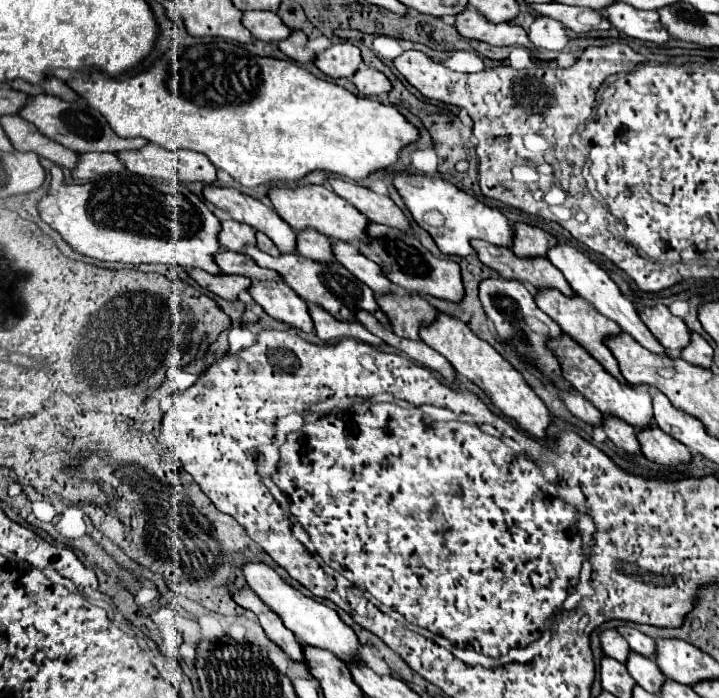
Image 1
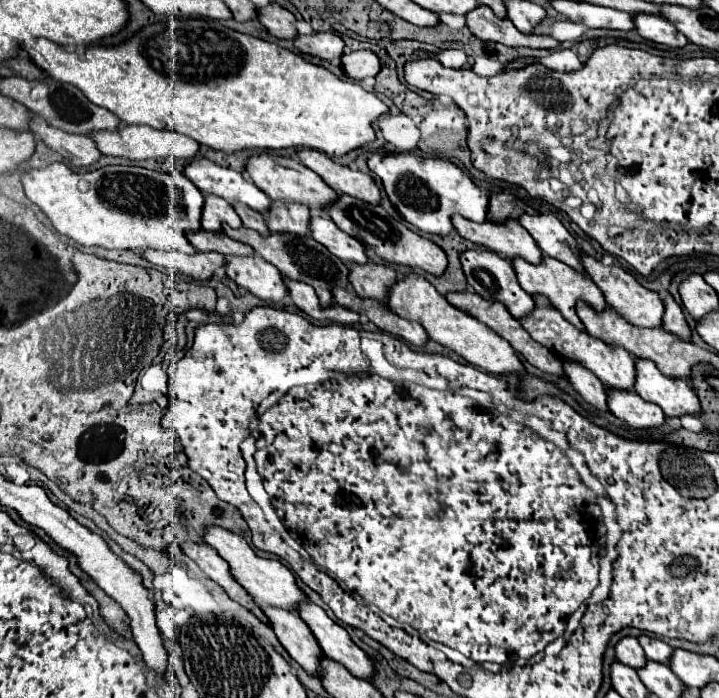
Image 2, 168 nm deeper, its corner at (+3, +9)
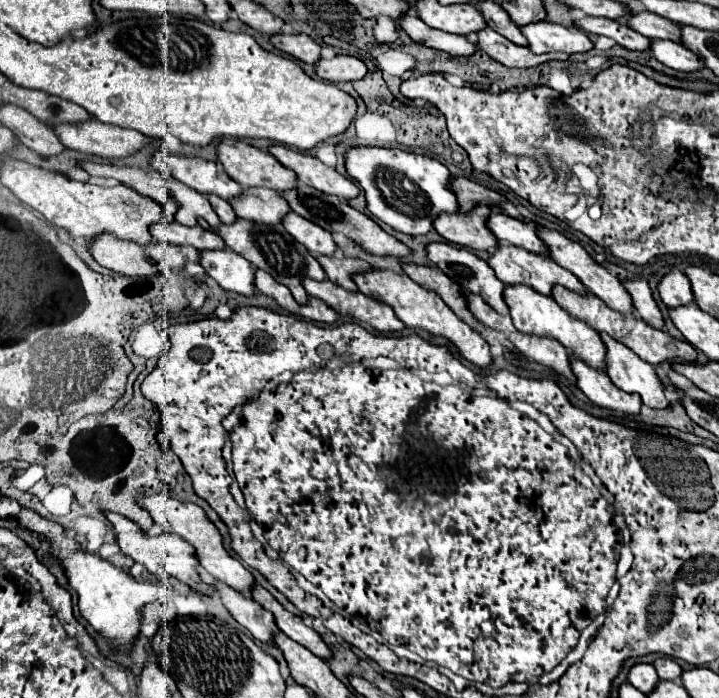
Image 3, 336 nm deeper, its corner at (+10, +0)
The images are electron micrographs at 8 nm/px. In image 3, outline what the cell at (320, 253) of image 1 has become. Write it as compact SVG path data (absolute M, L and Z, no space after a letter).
M244 188L242 196L230 204L234 206L238 218L266 226L282 224L284 216L290 212L288 202L278 192L266 188Z

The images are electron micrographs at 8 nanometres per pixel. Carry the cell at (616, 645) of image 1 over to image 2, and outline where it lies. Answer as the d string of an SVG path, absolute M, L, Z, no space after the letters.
M625 637L617 643L615 647L615 653L617 653L617 659L633 669L641 669L641 665L645 665L647 657L645 657L645 651L641 649L639 641L635 637Z

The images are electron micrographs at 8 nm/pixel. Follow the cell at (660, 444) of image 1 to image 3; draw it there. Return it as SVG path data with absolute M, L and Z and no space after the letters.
M570 356L570 362L574 366L574 374L578 378L578 388L588 396L590 402L594 402L600 408L622 412L622 414L640 414L642 400L638 394L628 394L618 390L608 378L608 374L598 374L598 370L588 370L584 362L578 362L578 358Z

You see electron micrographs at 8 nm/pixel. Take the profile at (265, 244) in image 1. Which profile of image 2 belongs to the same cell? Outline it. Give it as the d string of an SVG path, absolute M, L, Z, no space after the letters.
M233 205L233 209L235 209L235 213L241 217L241 221L243 221L243 225L245 227L251 227L251 229L255 229L255 231L259 231L259 233L269 233L269 229L267 229L267 225L265 225L265 219L263 219L263 215L261 213L257 213L257 211L253 211L253 209L249 209L247 205Z

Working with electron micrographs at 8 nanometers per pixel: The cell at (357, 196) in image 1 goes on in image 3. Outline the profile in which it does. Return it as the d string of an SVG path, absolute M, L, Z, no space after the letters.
M270 146L268 152L282 162L286 168L294 170L298 180L306 186L312 186L324 194L334 194L344 200L352 200L360 194L360 188L346 176L338 174L334 168L324 166L318 158L302 154L286 146Z

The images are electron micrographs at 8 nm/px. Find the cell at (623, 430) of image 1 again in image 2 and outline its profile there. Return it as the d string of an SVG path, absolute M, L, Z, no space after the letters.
M563 361L563 369L567 379L573 383L575 391L593 407L607 411L607 395L605 389L601 385L601 381L597 381L597 377L593 377L593 373L589 373L589 369L581 369L581 365L577 365L575 361Z

